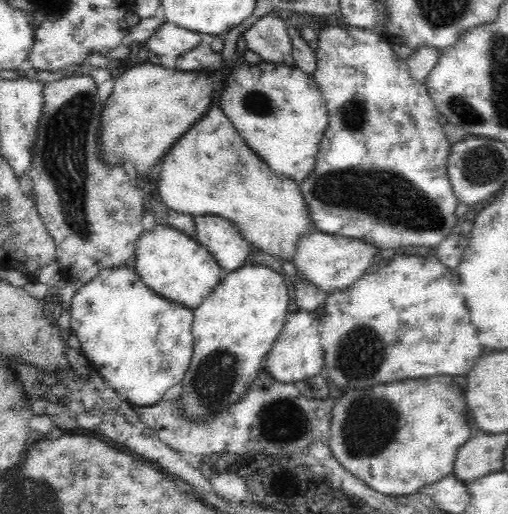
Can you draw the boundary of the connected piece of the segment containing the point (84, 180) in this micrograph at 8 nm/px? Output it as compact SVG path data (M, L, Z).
M73 75L44 85L43 108L33 144L31 164L26 173L33 181L34 202L46 223L57 247L57 260L66 277L88 283L103 269L114 269L131 264L136 242L144 231L141 214L148 209L149 188L137 182L121 165L103 165L99 161L97 133L100 130L99 114L103 103L91 75Z

